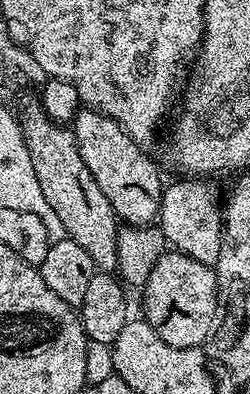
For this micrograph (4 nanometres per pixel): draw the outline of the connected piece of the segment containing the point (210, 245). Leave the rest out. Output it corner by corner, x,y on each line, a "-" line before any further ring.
180,177
177,183
168,183
164,188
164,196
160,199
160,213
158,216
158,226
164,235
165,244
171,245
175,250
181,251
186,257
194,257
194,261
202,261
202,265
210,268
215,268
218,261
218,253
222,253
222,233
224,232
224,212
222,210
222,195
215,191
210,184
207,183
207,178
204,177

